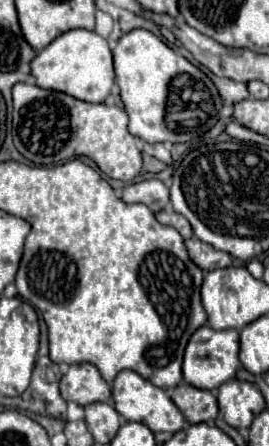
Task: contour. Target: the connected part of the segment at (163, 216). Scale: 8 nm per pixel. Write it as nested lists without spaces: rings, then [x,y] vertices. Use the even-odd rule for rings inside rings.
[[[163,209],[163,211],[159,211],[155,217],[157,217],[159,223],[169,225],[169,227],[175,227],[175,229],[181,233],[183,239],[193,237],[191,225],[187,223],[187,219],[183,219],[183,215],[179,215],[179,213],[175,213],[175,211],[169,211],[169,209]]]

